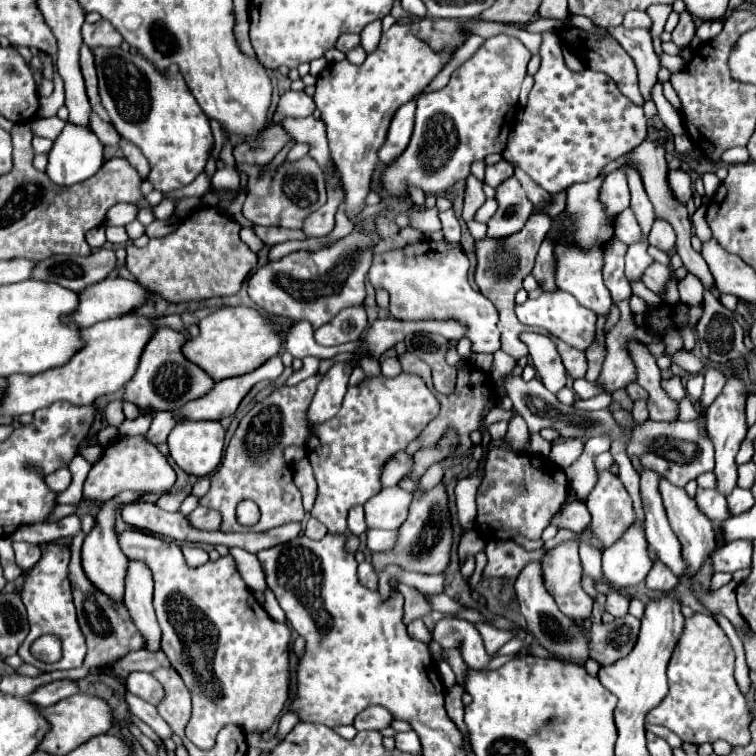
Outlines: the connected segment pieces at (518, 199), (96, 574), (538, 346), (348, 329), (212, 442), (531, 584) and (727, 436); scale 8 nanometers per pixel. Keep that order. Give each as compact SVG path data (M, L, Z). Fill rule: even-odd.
M516 178L504 180L496 188L498 210L488 222L488 238L506 238L520 232L532 214L532 202L524 196L524 188Z
M126 490L115 496L112 500L104 502L98 514L96 514L94 528L86 534L84 546L82 546L82 568L84 568L86 576L92 580L94 586L98 586L98 590L108 594L116 602L124 598L124 570L126 570L126 564L128 564L128 558L120 550L120 542L118 542L116 514L118 514L118 508L122 505L136 501L139 498L140 496L137 492Z
M524 332L520 338L528 346L532 364L534 364L540 380L544 382L544 386L550 392L558 392L560 388L564 388L566 368L560 360L560 354L558 354L554 342L542 334L532 334L532 332Z
M362 304L348 306L348 308L340 310L336 314L336 318L332 318L332 322L328 322L326 326L320 326L314 332L314 340L320 346L336 346L336 344L344 344L344 342L354 342L362 336L366 326L368 326L368 322L366 322L364 306Z
M214 420L182 422L168 436L172 460L192 476L212 474L224 456L224 428Z
M540 560L528 562L522 568L522 572L516 578L514 590L516 590L516 596L518 596L520 608L522 608L522 616L526 620L526 630L534 636L534 640L538 644L542 644L546 650L550 650L558 656L564 656L574 664L584 664L586 658L588 658L586 634L584 634L582 628L578 628L572 620L568 620L568 616L564 616L558 610L554 598L548 594L546 586L544 586L544 572L542 572L542 562Z
M732 376L728 378L722 394L706 408L704 412L704 418L706 418L706 430L708 430L708 436L716 448L716 468L714 468L714 474L716 474L716 490L722 494L722 496L728 496L734 488L736 488L736 480L738 480L738 464L736 464L736 454L738 454L738 448L746 436L746 418L744 418L744 406L746 406L746 388L744 388L744 382L738 378L738 376Z

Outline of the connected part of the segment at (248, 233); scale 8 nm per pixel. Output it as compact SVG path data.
M242 228L242 230L240 230L240 238L242 238L254 252L260 252L260 248L264 246L264 242L262 242L252 230L248 230L248 228Z

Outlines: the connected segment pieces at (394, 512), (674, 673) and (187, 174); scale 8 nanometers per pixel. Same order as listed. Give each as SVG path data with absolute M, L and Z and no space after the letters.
M400 486L384 488L380 494L376 494L376 498L372 498L364 506L368 528L384 528L384 530L400 528L408 516L410 502L412 494L402 490Z
M694 614L692 618L686 620L686 630L668 664L668 686L670 690L664 696L664 700L646 714L648 724L666 726L674 730L684 742L692 742L692 744L704 744L704 742L712 744L714 740L726 740L730 746L740 746L750 742L748 724L752 720L752 714L746 706L744 694L740 692L734 680L734 652L730 640L726 638L726 634L722 632L722 628L712 616Z
M96 48L92 52L102 106L108 110L118 134L136 144L148 158L148 182L152 182L160 192L170 192L190 184L204 172L214 148L214 138L206 114L186 88L182 76L176 74L176 68L168 68L166 74L160 74L150 62L130 50Z

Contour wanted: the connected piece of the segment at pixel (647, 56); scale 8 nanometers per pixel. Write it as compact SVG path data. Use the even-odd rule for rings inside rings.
M622 26L610 28L608 30L616 42L632 56L636 68L638 68L638 82L640 82L640 92L648 100L652 86L658 82L656 74L660 68L658 56L652 50L652 38L650 32L644 28L634 28L634 30L624 30Z

